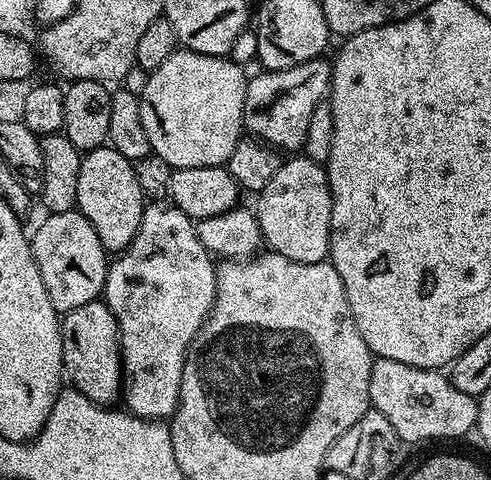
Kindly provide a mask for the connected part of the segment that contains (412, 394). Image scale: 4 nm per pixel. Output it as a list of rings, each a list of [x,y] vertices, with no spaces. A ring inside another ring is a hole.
[[[374,355],[367,390],[370,401],[391,418],[395,430],[399,430],[406,441],[416,436],[449,436],[452,432],[461,432],[468,424],[470,426],[475,416],[474,401],[455,390],[444,371],[403,362],[399,358]]]

